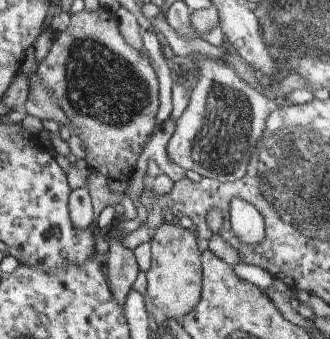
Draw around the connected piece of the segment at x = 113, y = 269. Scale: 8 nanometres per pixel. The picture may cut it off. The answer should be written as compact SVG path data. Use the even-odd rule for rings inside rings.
M119 232L114 234L109 243L107 270L108 283L114 299L124 307L126 296L132 290L136 276L140 273L134 250L125 247L122 239L129 233Z

